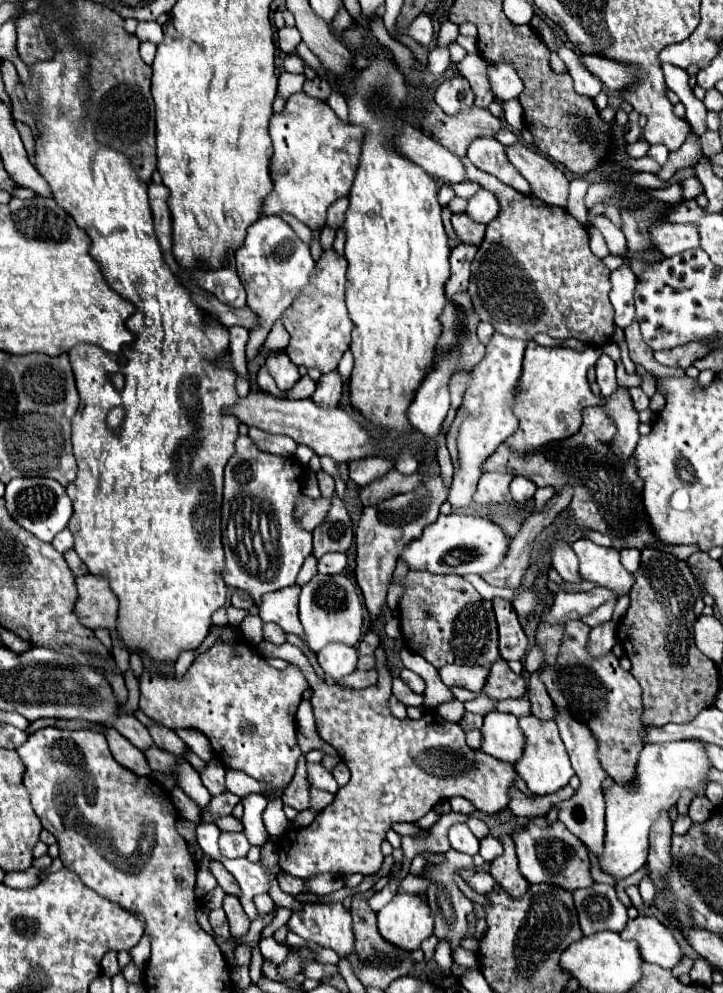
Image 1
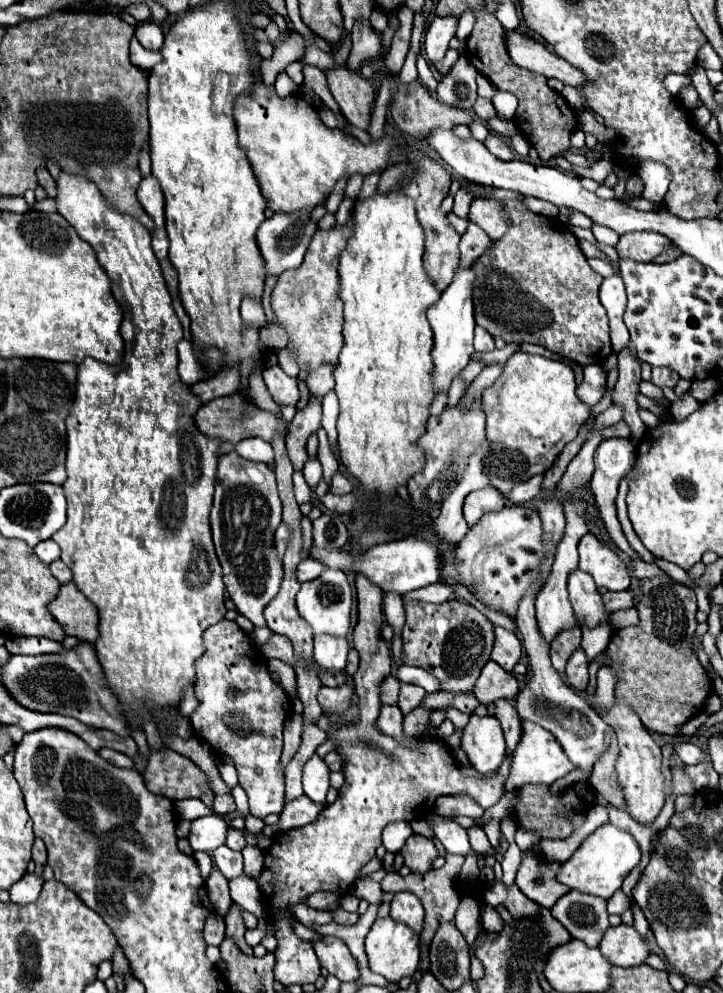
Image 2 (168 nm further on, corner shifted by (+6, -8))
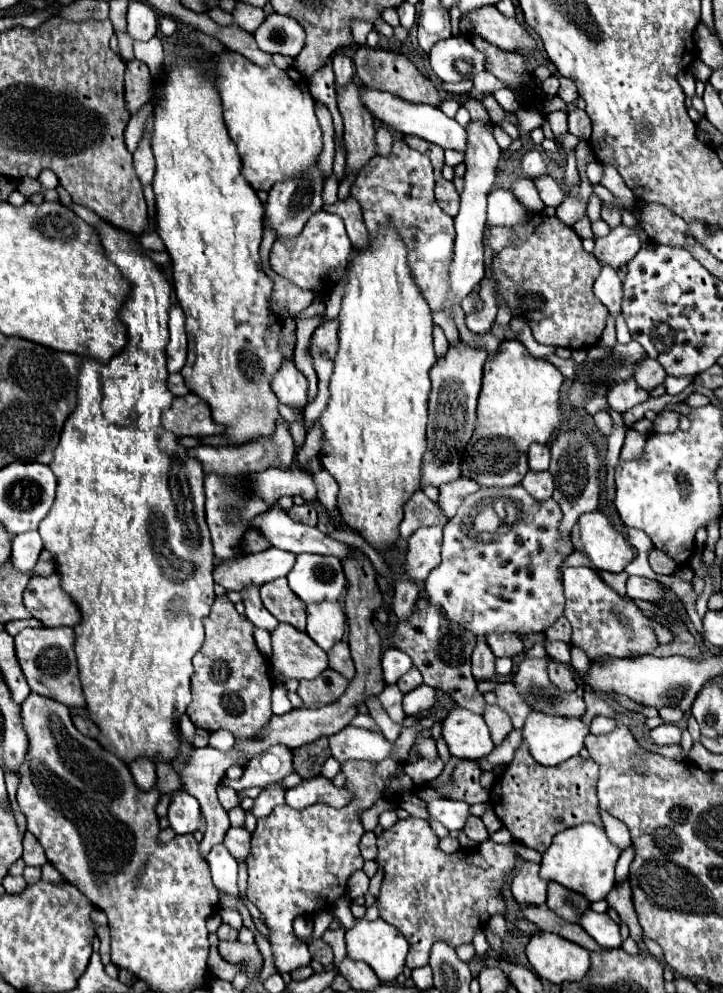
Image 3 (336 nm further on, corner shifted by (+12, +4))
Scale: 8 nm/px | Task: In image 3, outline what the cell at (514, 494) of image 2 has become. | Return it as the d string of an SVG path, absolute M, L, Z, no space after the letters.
M532 443L530 445L530 453L528 453L528 465L534 471L546 471L550 463L550 449L548 445L540 445L540 443Z

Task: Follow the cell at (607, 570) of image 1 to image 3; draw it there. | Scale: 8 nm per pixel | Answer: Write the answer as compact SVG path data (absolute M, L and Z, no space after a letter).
M602 511L584 513L580 517L580 539L584 553L602 571L620 573L634 559L632 545Z

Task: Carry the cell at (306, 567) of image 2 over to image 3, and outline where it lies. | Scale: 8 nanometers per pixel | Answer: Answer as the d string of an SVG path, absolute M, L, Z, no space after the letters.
M270 547L270 549L260 551L260 553L236 557L236 561L224 561L224 565L216 565L212 577L226 591L240 591L240 589L244 589L244 585L264 585L264 583L274 581L278 577L286 577L290 573L294 561L296 561L296 555Z

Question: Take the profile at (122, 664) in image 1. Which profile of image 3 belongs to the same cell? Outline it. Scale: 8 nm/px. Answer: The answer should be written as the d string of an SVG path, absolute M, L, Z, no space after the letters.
M142 757L142 759L136 759L134 763L130 763L128 769L130 769L130 773L132 773L134 781L136 781L136 787L140 791L150 791L154 787L154 783L156 783L156 767L154 767L152 761Z

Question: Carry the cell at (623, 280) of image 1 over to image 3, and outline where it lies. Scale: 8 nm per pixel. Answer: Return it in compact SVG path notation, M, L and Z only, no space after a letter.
M602 267L600 277L594 283L594 295L608 307L608 311L618 317L622 303L622 281L612 267Z

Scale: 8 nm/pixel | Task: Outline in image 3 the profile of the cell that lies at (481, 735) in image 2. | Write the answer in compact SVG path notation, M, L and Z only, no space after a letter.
M456 707L442 721L442 737L450 755L458 759L480 759L494 749L484 717L464 707Z

